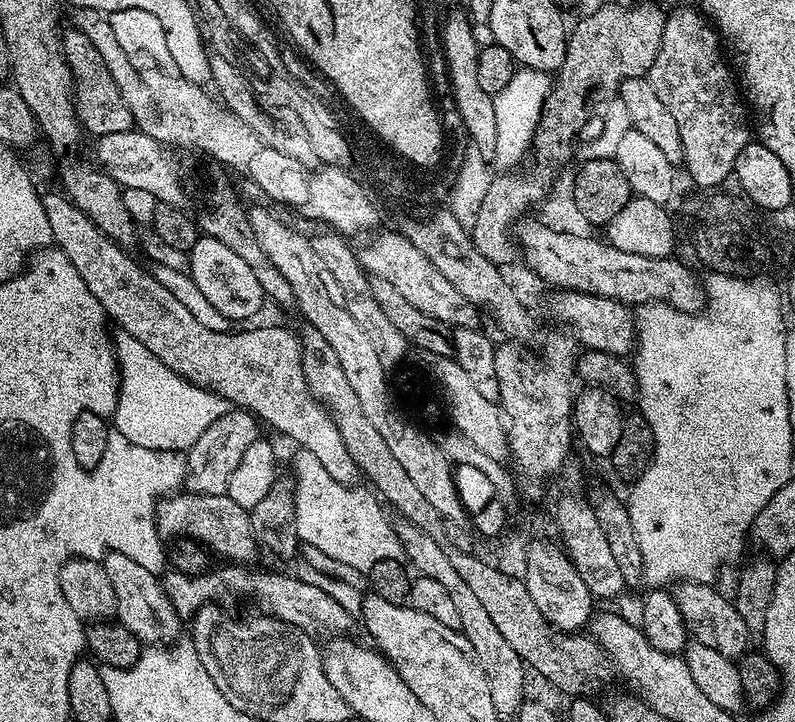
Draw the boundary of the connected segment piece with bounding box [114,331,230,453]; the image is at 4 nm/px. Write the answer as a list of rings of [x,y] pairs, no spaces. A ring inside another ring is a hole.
[[[117,331],[114,336],[116,364],[120,367],[120,392],[116,395],[114,428],[121,432],[123,439],[132,446],[159,452],[183,452],[218,422],[218,418],[230,411],[226,398],[208,388],[191,384],[166,366],[138,338]],[[116,420],[116,424],[115,424]]]

